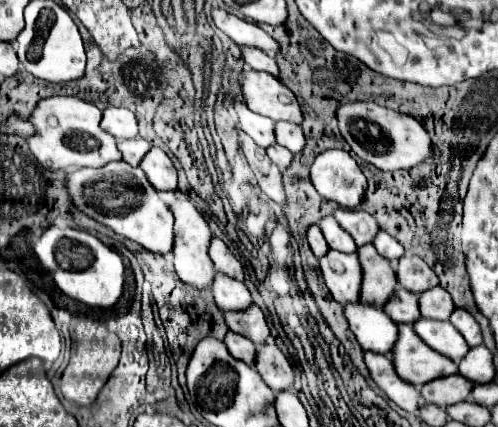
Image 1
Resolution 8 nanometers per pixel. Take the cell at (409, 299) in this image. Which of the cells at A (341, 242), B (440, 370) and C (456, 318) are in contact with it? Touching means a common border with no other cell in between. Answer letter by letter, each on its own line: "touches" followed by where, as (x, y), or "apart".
A: apart
B: touches (405, 323)
C: apart

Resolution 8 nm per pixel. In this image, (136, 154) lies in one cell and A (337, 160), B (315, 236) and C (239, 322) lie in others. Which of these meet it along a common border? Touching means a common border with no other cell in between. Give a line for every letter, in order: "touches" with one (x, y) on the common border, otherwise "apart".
A: apart
B: apart
C: apart

